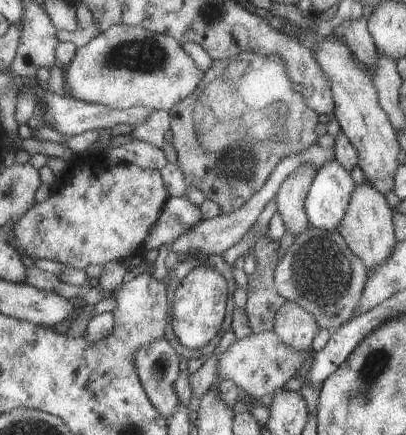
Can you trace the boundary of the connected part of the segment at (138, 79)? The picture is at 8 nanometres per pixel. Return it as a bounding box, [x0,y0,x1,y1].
[65,25,205,111]

